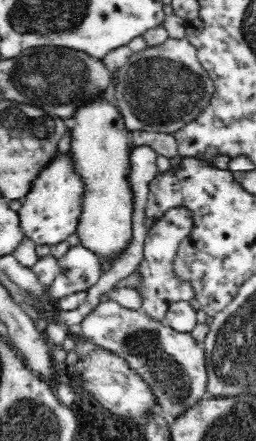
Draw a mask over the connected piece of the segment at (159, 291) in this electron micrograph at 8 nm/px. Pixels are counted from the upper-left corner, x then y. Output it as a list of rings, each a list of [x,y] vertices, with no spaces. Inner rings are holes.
[[[171,207],[161,219],[157,219],[147,230],[145,245],[143,245],[143,261],[139,263],[142,282],[140,288],[136,290],[142,297],[141,310],[155,321],[164,322],[171,303],[175,301],[188,302],[195,295],[194,287],[188,281],[181,281],[174,274],[172,264],[181,241],[191,235],[193,219],[191,211],[187,208]]]

